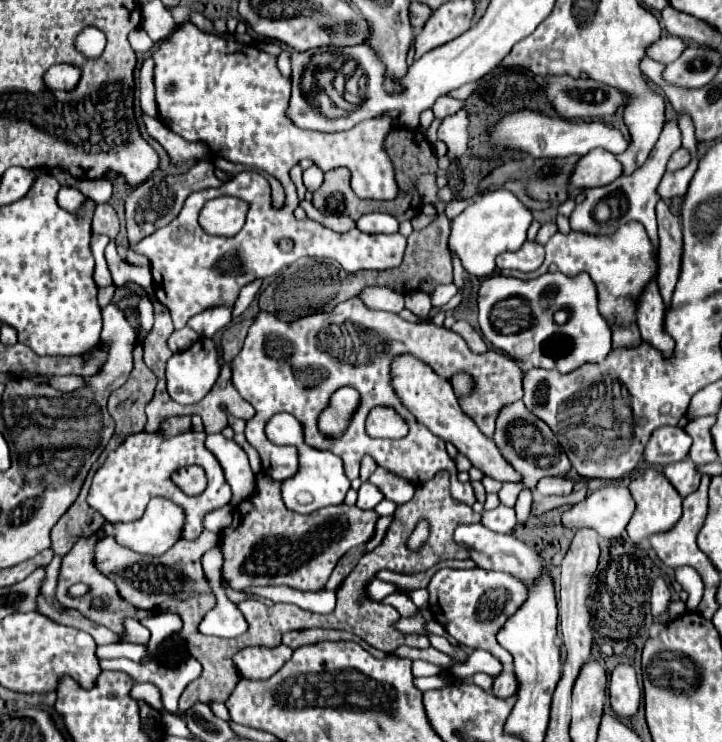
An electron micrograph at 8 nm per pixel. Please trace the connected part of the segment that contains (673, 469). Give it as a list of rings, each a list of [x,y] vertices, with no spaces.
[[[688,459],[684,461],[678,461],[678,463],[672,463],[672,465],[666,465],[662,469],[664,477],[674,485],[674,489],[686,497],[690,495],[692,491],[698,489],[698,483],[700,483],[700,475],[696,473],[694,469],[694,463],[690,463]]]

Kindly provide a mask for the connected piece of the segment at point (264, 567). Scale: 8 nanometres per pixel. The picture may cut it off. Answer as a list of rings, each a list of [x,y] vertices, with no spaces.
[[[264,473],[256,475],[256,491],[242,503],[246,505],[246,515],[240,513],[240,507],[234,511],[234,523],[220,533],[220,549],[224,555],[222,565],[222,581],[232,589],[242,589],[250,585],[286,585],[298,591],[320,591],[326,587],[326,581],[336,567],[338,559],[352,547],[364,545],[372,539],[378,513],[362,511],[358,507],[350,507],[346,503],[318,509],[310,515],[300,515],[284,507],[282,493],[278,481],[270,479]]]

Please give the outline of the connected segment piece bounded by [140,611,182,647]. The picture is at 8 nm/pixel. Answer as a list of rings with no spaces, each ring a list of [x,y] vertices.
[[[170,611],[152,613],[152,615],[144,617],[140,623],[152,633],[148,647],[156,647],[158,641],[164,641],[170,633],[182,629],[182,619],[176,613],[170,613]]]

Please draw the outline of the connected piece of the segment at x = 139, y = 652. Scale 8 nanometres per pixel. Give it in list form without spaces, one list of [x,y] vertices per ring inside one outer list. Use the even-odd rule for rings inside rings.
[[[110,643],[110,645],[98,647],[100,659],[126,657],[126,659],[132,659],[132,661],[140,663],[142,659],[148,657],[148,653],[150,653],[150,651],[148,651],[146,645],[134,645],[134,643]]]

